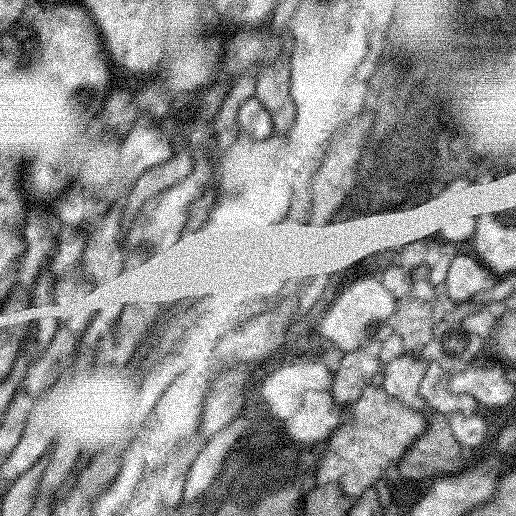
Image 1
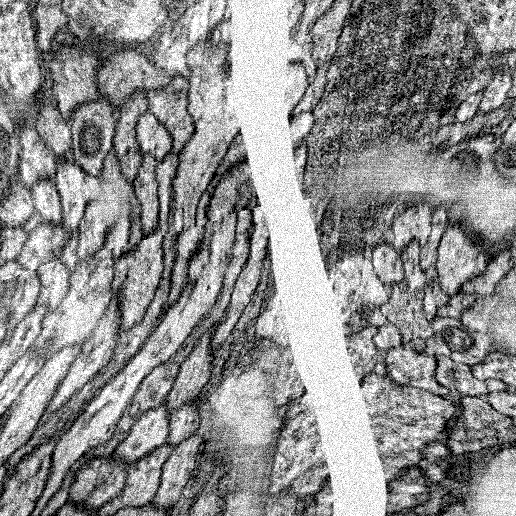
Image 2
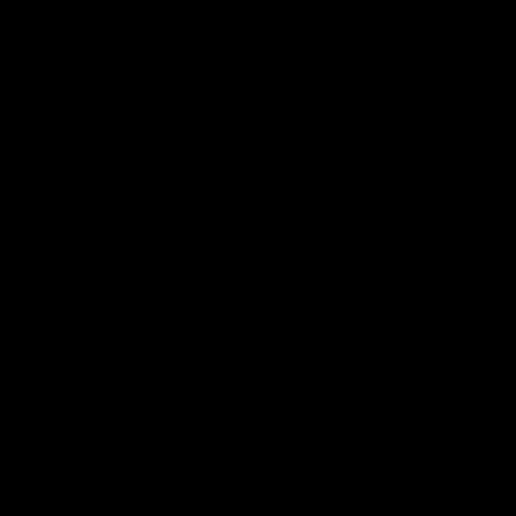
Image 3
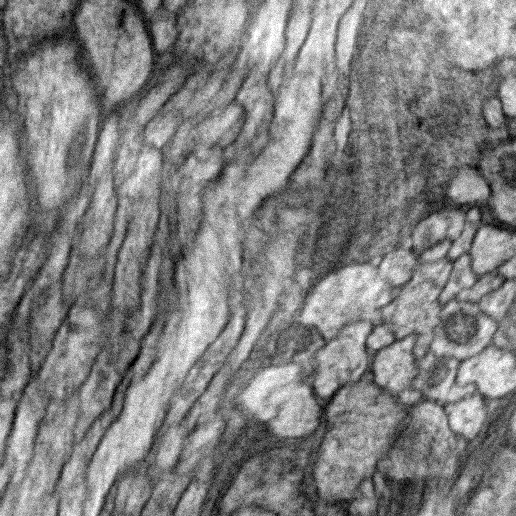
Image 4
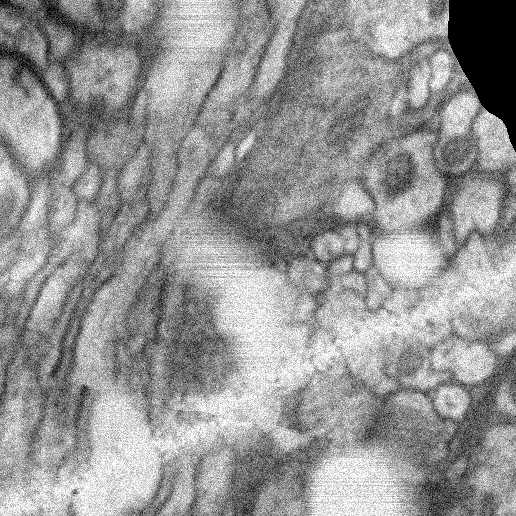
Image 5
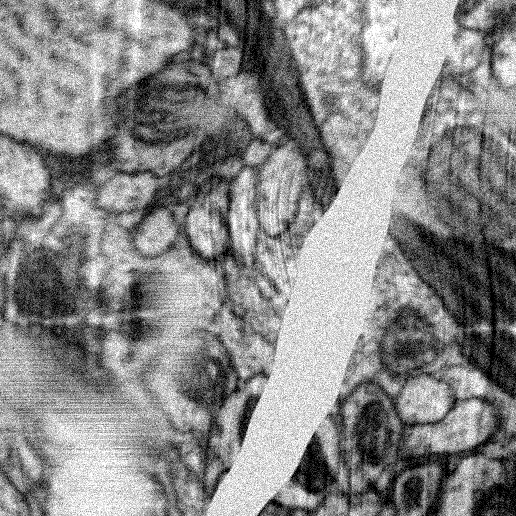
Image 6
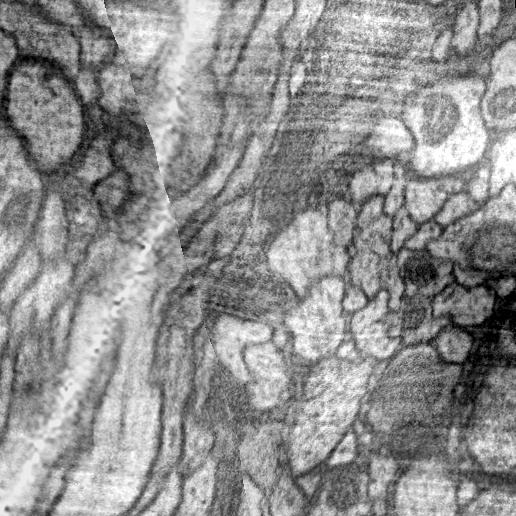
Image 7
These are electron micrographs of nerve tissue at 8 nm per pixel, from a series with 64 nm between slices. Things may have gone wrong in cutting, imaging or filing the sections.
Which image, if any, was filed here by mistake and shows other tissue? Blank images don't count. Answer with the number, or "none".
6

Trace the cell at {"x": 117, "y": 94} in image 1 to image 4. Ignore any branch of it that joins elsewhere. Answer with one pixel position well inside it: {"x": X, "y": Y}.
{"x": 103, "y": 161}

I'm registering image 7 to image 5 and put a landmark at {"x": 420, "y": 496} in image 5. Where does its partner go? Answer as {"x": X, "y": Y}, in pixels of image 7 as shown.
{"x": 391, "y": 439}

